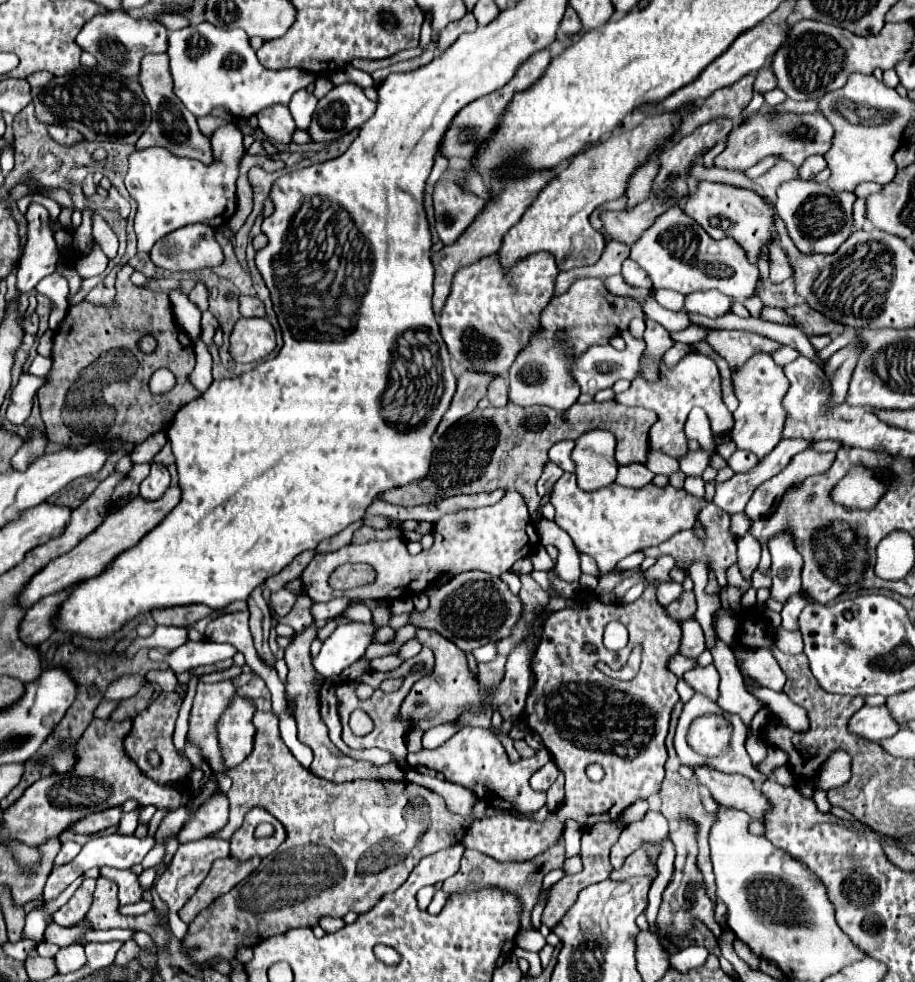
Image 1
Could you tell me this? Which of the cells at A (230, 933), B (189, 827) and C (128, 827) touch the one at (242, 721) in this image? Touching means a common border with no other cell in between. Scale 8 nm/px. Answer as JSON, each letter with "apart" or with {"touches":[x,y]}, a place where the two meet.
{"A":{"touches":[253,743]},"B":"apart","C":"apart"}

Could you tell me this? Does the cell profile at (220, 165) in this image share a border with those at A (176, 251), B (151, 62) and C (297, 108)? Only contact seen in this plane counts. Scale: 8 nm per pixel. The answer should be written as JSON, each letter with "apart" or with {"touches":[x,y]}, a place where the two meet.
{"A":{"touches":[181,227]},"B":{"touches":[183,156]},"C":"apart"}

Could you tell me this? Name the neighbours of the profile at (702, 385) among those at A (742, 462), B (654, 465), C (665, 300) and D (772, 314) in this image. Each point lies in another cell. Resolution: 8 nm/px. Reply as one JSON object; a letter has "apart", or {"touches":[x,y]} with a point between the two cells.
{"A":"apart","B":{"touches":[663,452]},"C":"apart","D":"apart"}

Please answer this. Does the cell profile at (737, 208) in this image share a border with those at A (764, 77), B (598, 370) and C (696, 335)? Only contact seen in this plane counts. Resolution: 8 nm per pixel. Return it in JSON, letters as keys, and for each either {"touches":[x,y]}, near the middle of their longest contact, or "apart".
{"A":"apart","B":"apart","C":"apart"}

